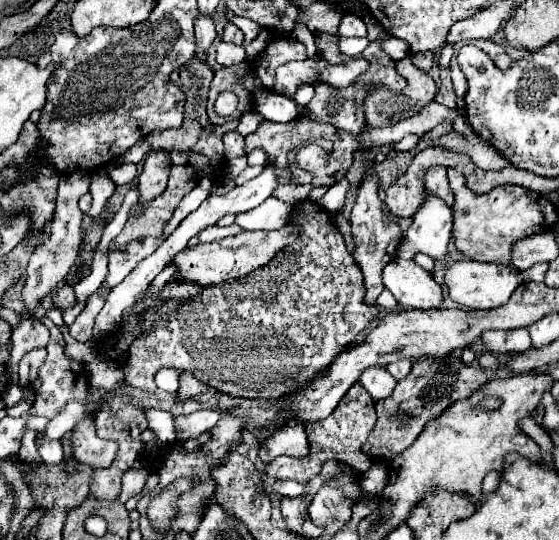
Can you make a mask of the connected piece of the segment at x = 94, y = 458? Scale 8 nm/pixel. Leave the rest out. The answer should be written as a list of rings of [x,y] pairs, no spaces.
[[[87,415],[87,419],[81,419],[73,431],[71,431],[71,445],[73,445],[73,457],[81,463],[97,467],[109,467],[117,455],[117,443],[111,439],[97,437],[95,431],[95,417]]]

